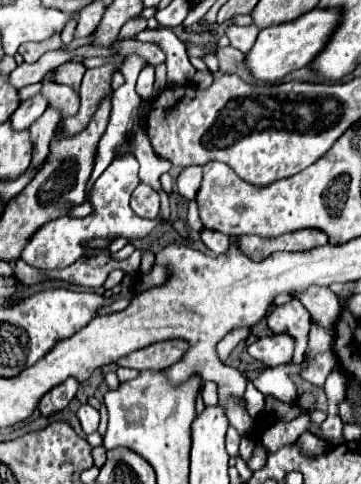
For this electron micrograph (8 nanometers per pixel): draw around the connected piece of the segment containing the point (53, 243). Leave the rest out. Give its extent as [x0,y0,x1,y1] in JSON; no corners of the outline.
[23,155,158,271]

